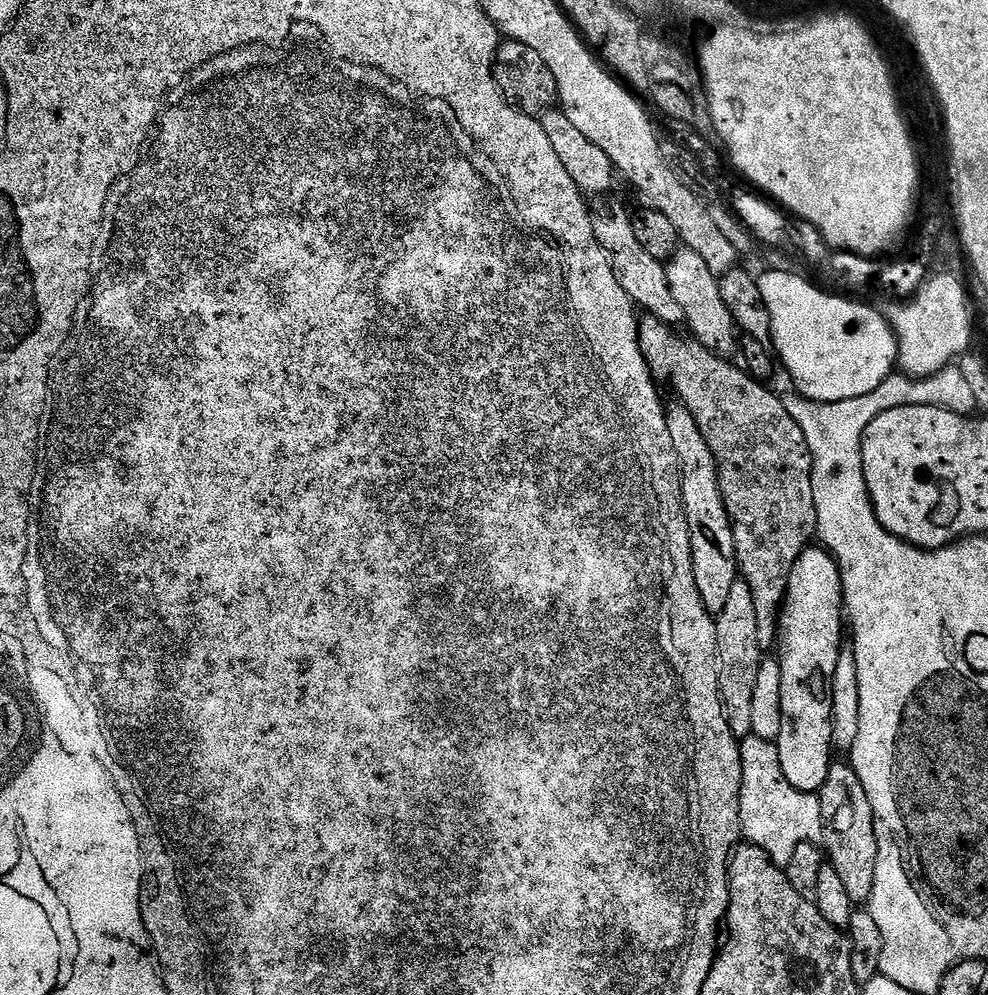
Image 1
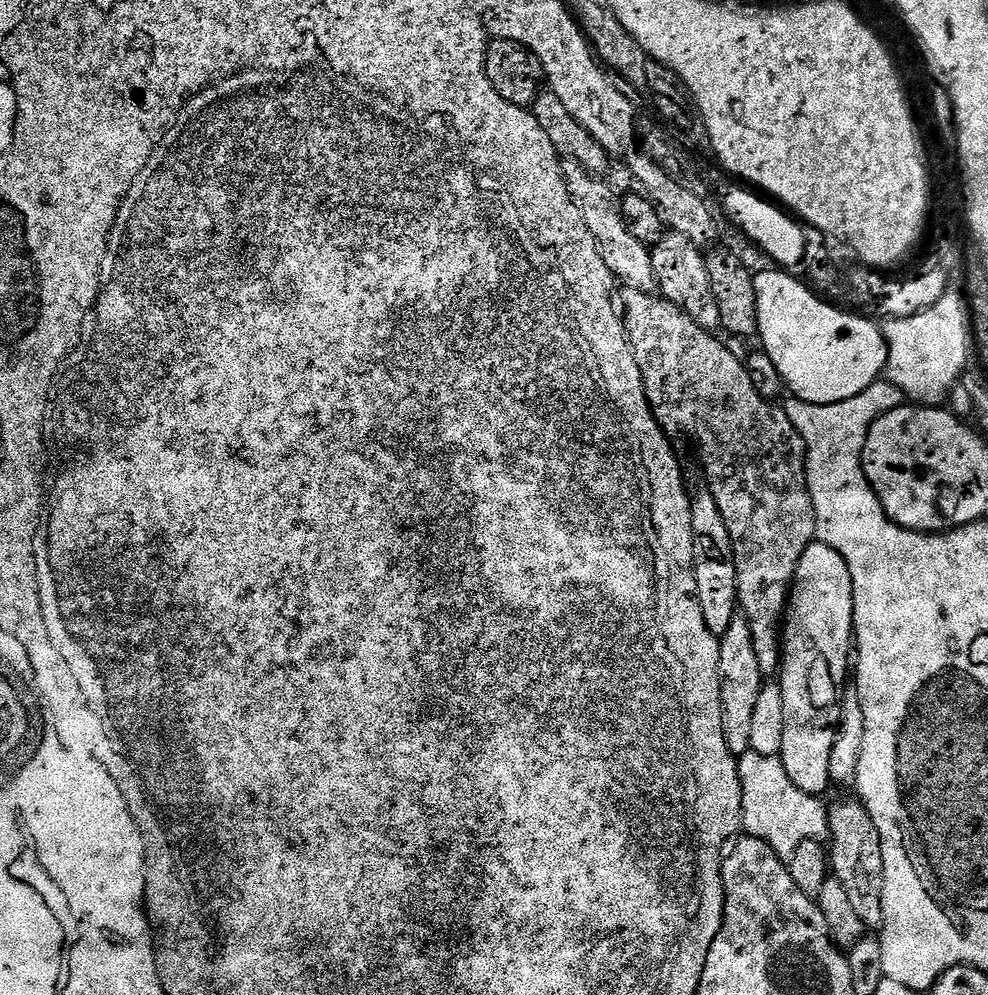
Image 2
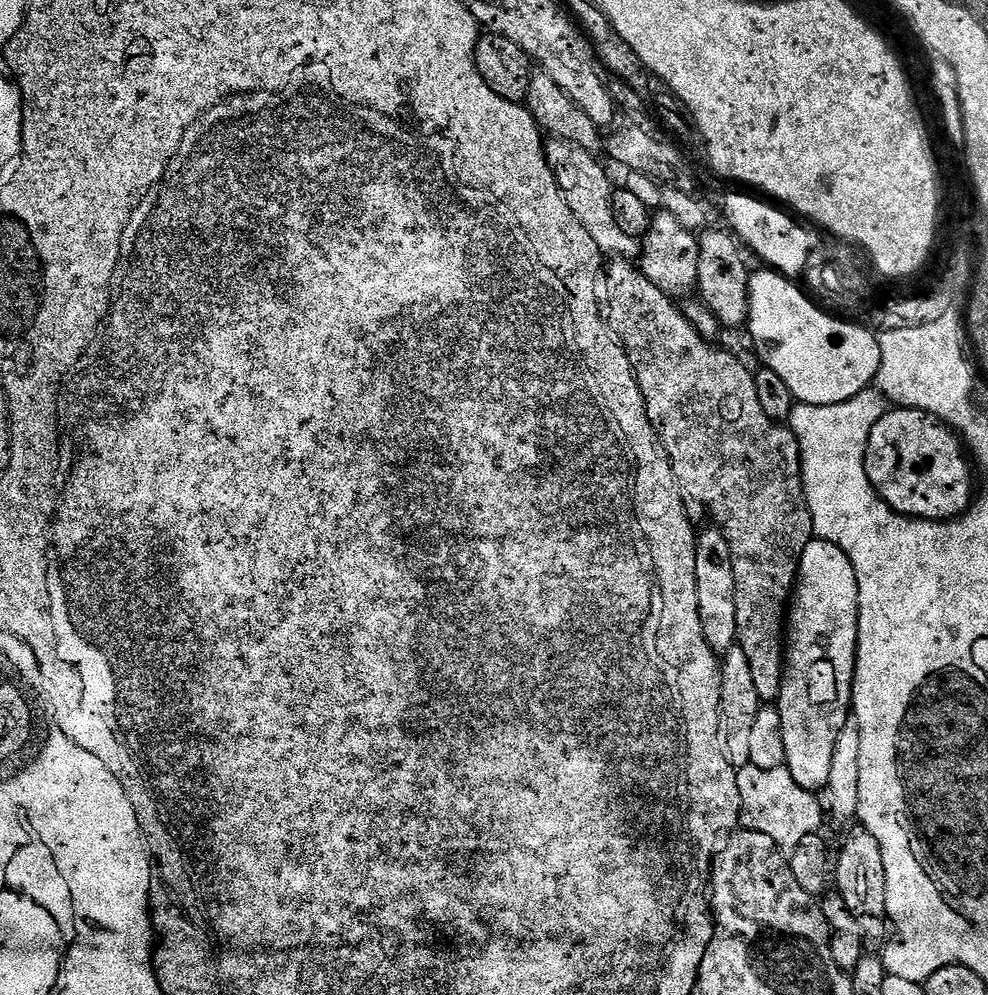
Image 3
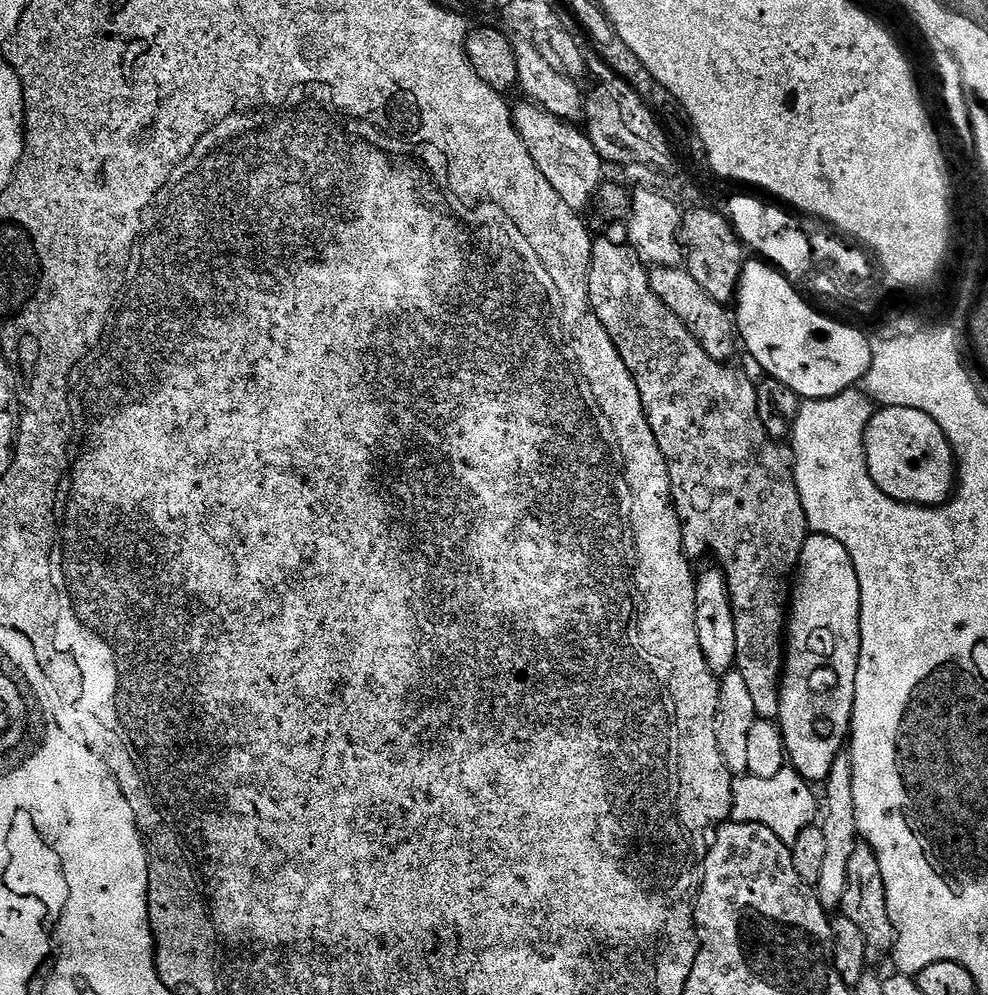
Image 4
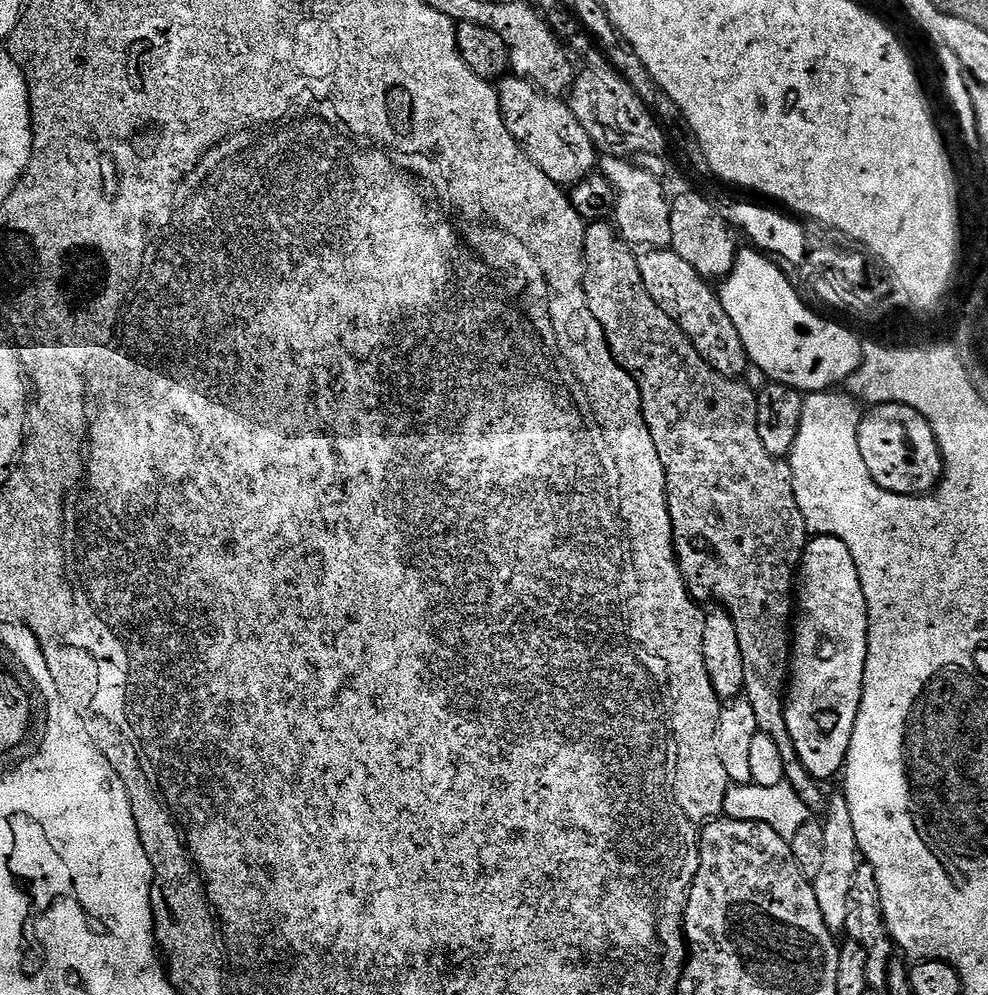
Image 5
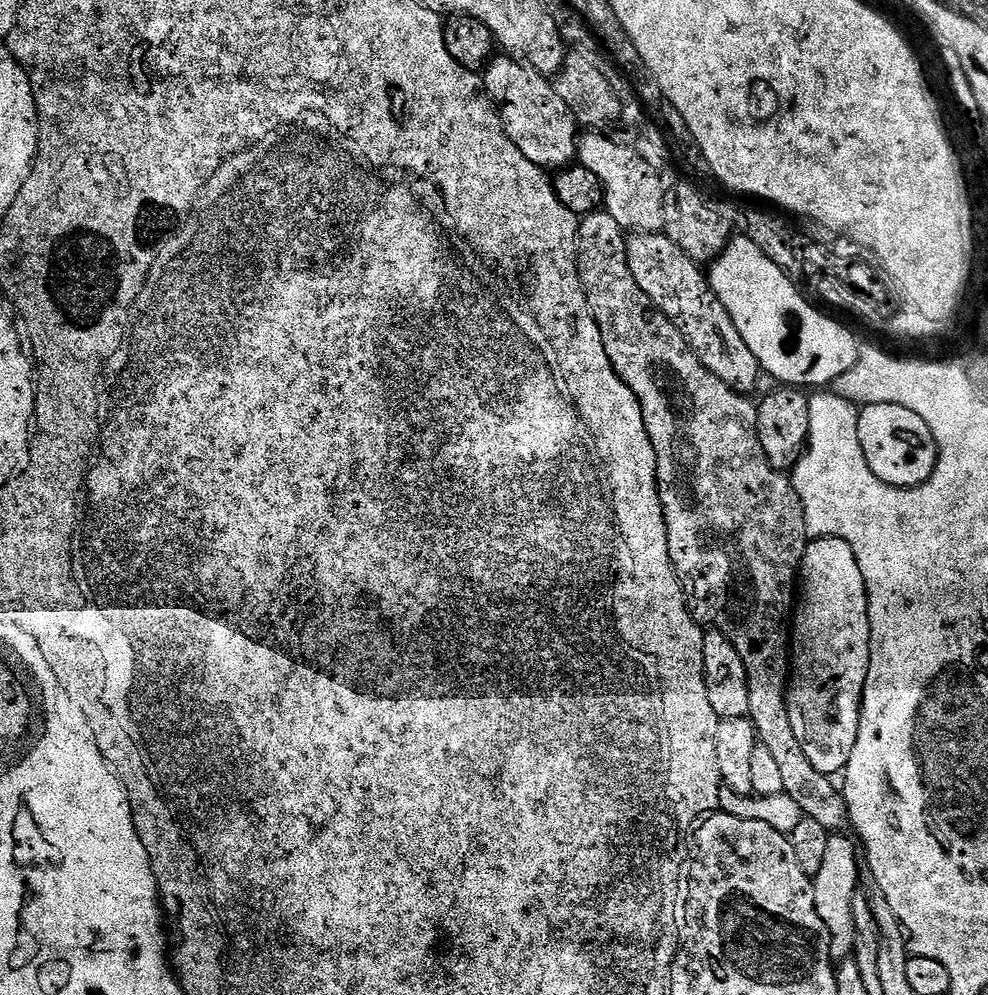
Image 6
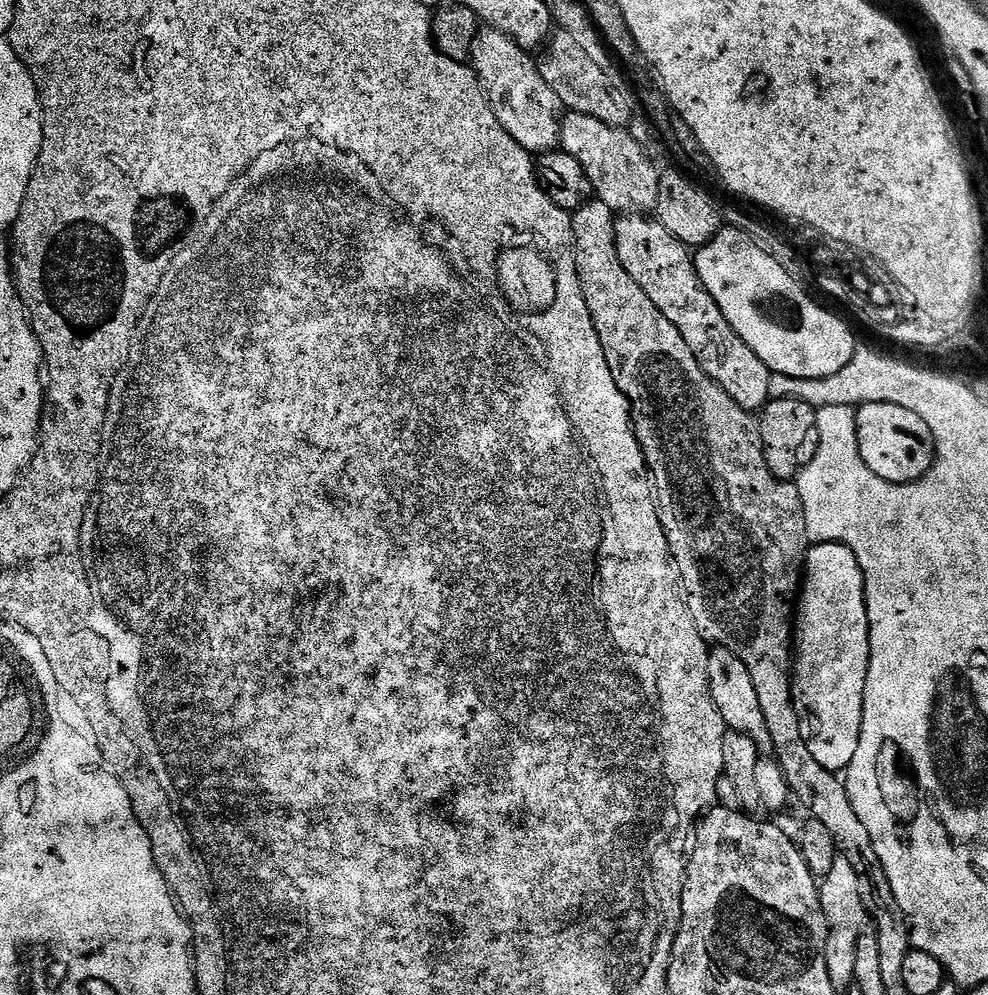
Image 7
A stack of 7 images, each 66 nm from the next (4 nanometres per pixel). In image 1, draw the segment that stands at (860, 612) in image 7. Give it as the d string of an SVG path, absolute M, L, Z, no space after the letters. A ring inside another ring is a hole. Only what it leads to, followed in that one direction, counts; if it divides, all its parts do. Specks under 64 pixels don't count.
M809 546L794 562L794 570L790 570L788 579L788 593L784 596L784 607L780 610L780 627L778 629L778 659L782 670L782 730L774 741L780 761L782 762L782 774L786 774L786 782L803 792L819 793L820 788L826 782L828 767L834 763L834 749L832 746L832 683L834 682L834 670L838 667L838 654L846 640L846 609L844 607L844 587L840 577L840 567L836 565L831 552L820 546Z

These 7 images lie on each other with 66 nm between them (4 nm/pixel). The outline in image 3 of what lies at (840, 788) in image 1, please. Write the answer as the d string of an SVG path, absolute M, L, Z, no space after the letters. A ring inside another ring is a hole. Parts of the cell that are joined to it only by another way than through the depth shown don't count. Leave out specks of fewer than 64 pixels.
M852 827L847 829L848 837L840 848L840 857L834 860L834 880L836 876L840 887L838 895L850 906L850 914L854 914L858 926L862 926L865 941L883 941L889 935L890 925L886 914L886 866L882 866L882 846L878 846L878 838L865 828Z

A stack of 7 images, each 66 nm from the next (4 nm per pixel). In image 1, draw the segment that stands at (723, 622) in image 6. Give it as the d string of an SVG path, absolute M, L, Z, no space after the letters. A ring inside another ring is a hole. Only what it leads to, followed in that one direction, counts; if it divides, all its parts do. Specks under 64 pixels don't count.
M645 315L640 320L640 349L650 366L652 379L657 382L665 380L676 391L675 399L690 410L694 422L698 422L698 430L702 430L702 438L706 438L706 446L710 446L714 454L722 498L734 530L736 566L739 575L750 586L750 594L754 594L758 642L761 649L768 650L778 640L780 610L788 593L790 570L794 570L794 562L798 562L816 536L810 446L806 446L806 434L802 434L798 422L786 414L783 399L775 396L767 383L753 380L743 367L735 368L729 359L706 351L696 340L683 340L676 332L679 331L673 325Z

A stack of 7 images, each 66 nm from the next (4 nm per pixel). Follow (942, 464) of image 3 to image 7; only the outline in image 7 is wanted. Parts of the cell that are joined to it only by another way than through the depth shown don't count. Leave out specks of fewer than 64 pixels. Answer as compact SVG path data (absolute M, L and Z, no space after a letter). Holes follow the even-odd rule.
M901 404L859 405L856 413L858 422L858 450L862 450L862 462L878 474L886 484L909 484L920 480L932 468L936 458L936 443L928 421L918 418L914 410L906 410Z

